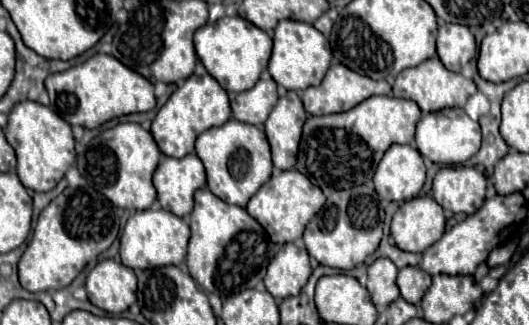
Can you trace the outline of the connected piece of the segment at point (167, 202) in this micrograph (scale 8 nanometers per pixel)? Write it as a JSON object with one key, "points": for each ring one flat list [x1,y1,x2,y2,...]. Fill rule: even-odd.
{"points":[[190,153,182,159,162,157,154,171,154,187,162,209,188,217,194,207,194,191,206,187,206,173,200,157]]}

